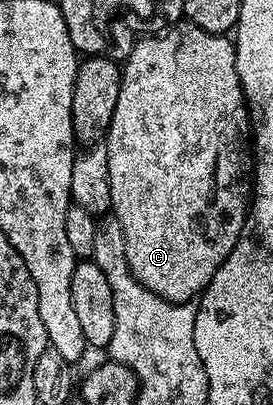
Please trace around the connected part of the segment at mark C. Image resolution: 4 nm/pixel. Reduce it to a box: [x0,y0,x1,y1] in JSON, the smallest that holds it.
[104,22,252,304]

